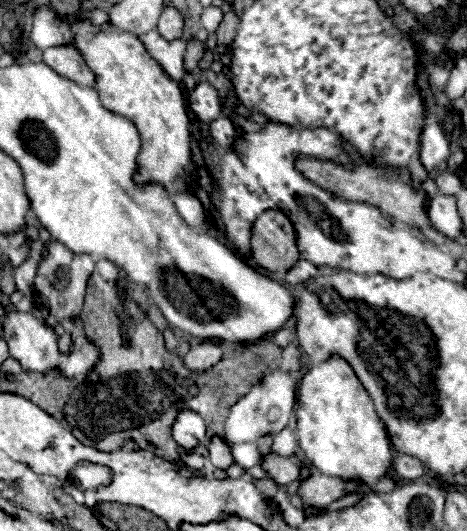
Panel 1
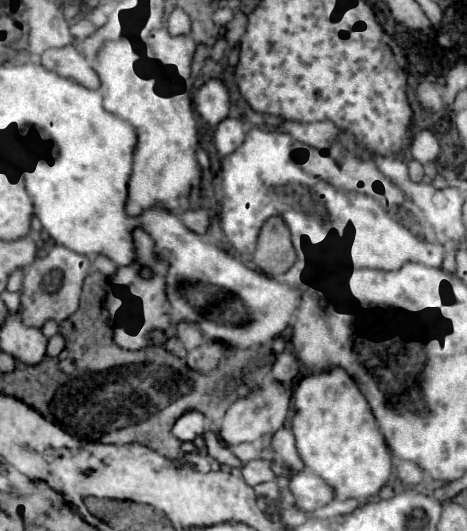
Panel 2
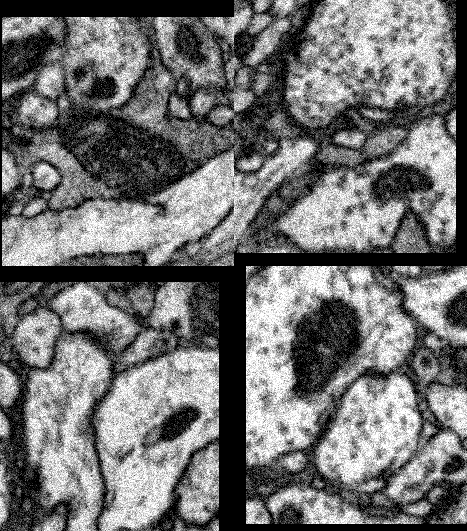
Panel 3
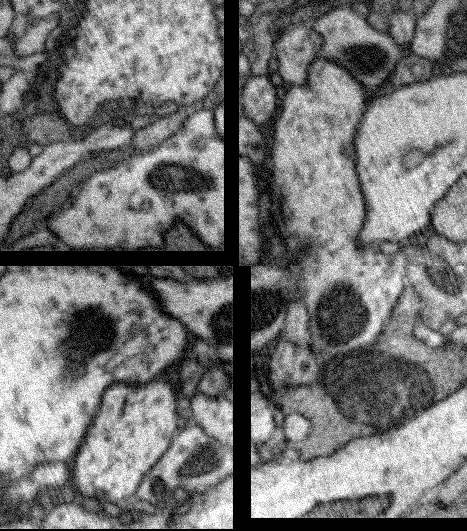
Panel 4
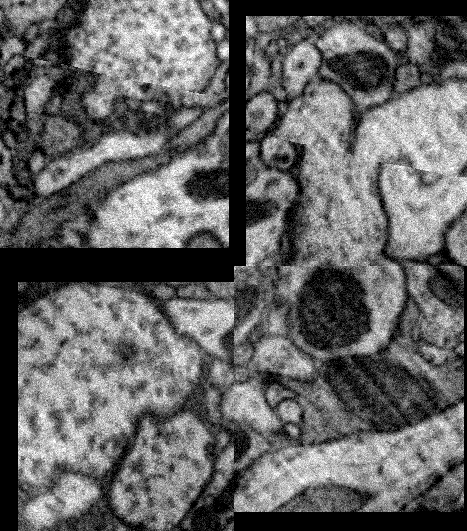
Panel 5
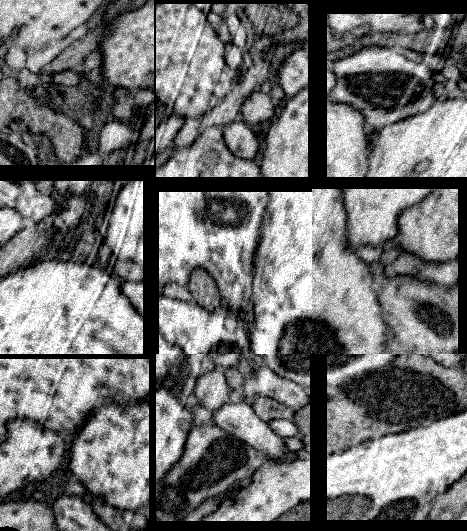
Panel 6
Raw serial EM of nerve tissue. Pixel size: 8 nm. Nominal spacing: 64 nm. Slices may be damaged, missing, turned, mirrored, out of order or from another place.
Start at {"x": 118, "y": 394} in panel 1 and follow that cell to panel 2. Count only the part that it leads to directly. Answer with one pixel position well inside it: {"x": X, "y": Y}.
{"x": 113, "y": 389}

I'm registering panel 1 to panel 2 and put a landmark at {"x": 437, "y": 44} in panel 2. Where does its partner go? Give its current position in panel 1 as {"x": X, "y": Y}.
{"x": 444, "y": 32}

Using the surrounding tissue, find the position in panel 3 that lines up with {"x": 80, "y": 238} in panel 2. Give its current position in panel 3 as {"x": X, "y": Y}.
{"x": 137, "y": 518}

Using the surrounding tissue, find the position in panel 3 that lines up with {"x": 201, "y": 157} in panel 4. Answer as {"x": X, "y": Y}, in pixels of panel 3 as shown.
{"x": 436, "y": 161}

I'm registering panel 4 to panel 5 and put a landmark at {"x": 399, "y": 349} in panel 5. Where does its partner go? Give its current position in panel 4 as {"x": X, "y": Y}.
{"x": 399, "y": 341}

